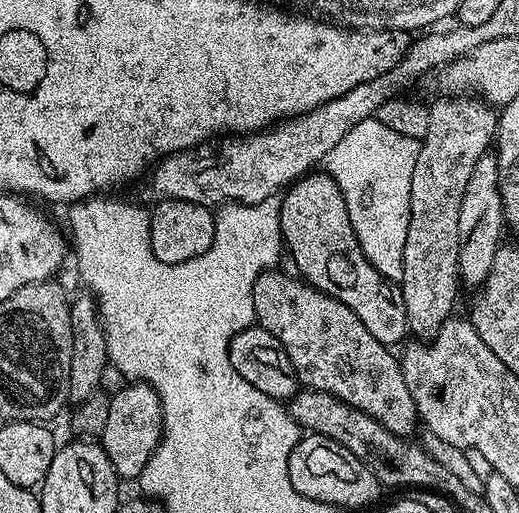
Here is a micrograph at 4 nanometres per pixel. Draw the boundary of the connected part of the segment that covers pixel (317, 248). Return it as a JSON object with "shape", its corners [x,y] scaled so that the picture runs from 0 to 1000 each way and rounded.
{"shape":[[[599,333],[557,363],[541,378],[541,388],[543,402],[536,413],[536,427],[543,474],[555,501],[559,493],[568,520],[576,524],[572,530],[580,546],[618,571],[632,573],[634,579],[655,583],[655,591],[686,606],[686,622],[694,622],[694,630],[701,630],[701,637],[709,637],[709,647],[732,661],[732,669],[753,676],[773,674],[786,657],[778,575],[773,561],[740,536],[732,536],[732,528],[724,528],[724,520],[717,520],[717,513],[701,497],[692,448],[686,444],[686,433],[674,423],[674,402],[663,388],[647,349],[640,349],[626,333]]]}

